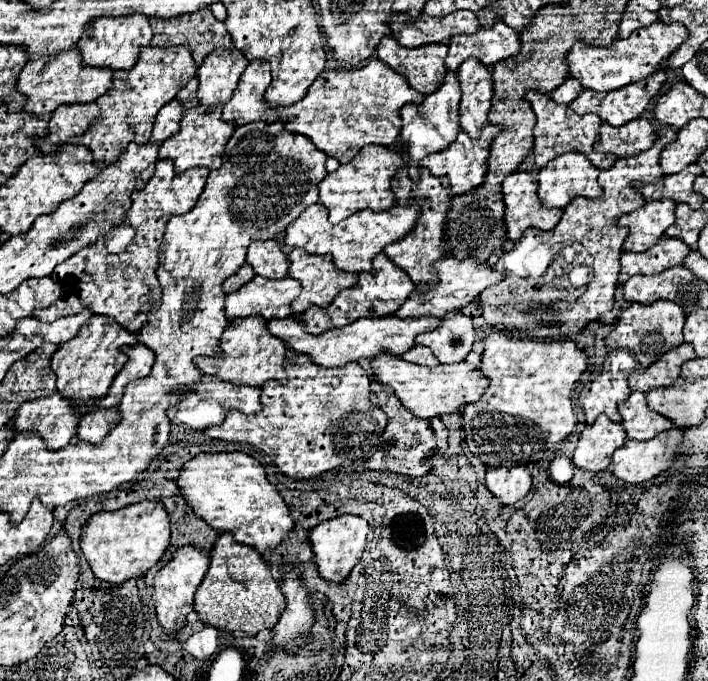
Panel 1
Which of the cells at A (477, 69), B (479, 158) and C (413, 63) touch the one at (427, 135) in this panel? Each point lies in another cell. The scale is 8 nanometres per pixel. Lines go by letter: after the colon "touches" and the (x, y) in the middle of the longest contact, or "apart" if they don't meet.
A: touches (459, 100)
B: touches (438, 150)
C: touches (438, 85)

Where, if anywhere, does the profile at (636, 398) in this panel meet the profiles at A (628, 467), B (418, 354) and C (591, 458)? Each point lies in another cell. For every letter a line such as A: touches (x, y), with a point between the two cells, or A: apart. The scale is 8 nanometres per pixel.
A: touches (650, 438)
B: apart
C: touches (624, 429)

